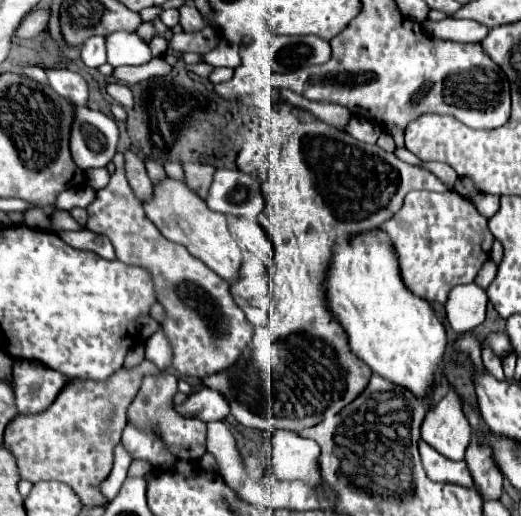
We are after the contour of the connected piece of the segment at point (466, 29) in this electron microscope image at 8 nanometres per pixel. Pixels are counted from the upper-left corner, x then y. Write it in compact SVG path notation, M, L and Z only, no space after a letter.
M446 17L444 21L424 21L424 31L430 37L438 39L452 39L452 41L482 41L488 35L488 27L482 27L482 23L472 19L452 19Z

